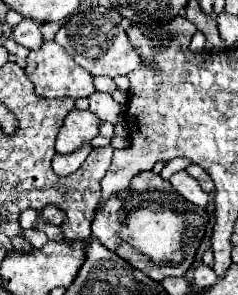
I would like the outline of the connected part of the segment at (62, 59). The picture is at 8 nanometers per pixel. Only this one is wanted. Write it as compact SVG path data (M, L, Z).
M44 41L38 51L30 51L24 71L28 79L34 83L36 95L42 99L60 99L60 97L78 99L78 97L90 97L94 93L92 75L80 69L80 65L76 65L72 57L68 57L68 53L60 45L56 45L56 41Z

